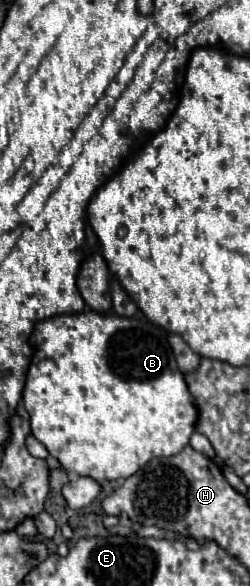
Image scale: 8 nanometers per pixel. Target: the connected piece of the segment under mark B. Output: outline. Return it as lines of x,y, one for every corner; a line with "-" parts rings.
84,311
46,319
34,331
30,345
36,351
26,377
24,405
30,413
34,437
66,471
96,481
126,479
150,459
170,457
188,445
198,409
168,345
168,333
162,327
142,317

